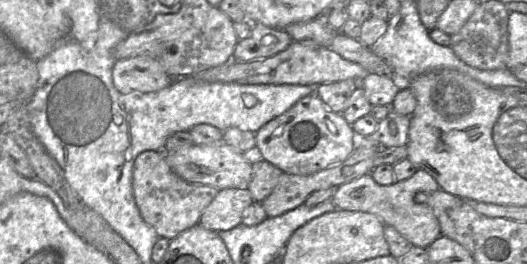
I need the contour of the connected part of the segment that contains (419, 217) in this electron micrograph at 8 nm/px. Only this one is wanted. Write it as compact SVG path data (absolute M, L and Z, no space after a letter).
M418 169L410 178L391 185L379 185L366 174L337 187L331 200L337 209L373 214L384 225L394 227L411 245L427 248L441 235L440 226L432 209L427 204L416 203L415 195L418 192L431 194L438 189L435 179L424 170Z

